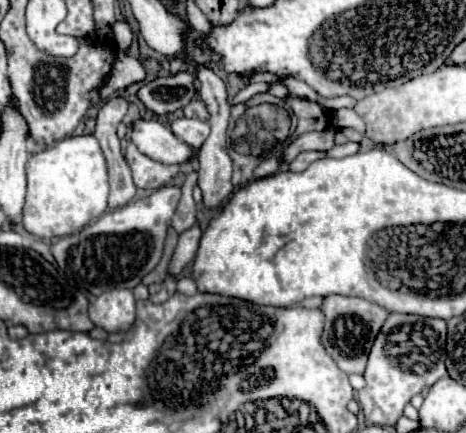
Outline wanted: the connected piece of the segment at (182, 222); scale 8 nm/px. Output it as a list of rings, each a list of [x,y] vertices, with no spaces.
[[[196,171],[188,173],[184,185],[182,185],[182,199],[178,203],[178,209],[176,209],[176,215],[172,219],[172,227],[174,231],[180,235],[182,231],[190,229],[196,221],[196,203],[192,199],[192,187],[196,185]]]

